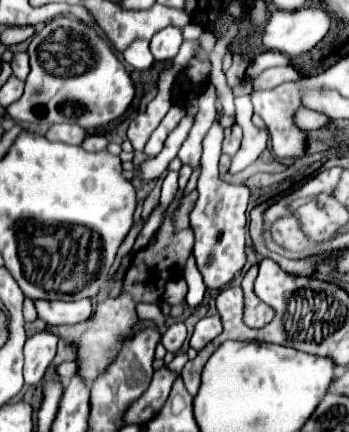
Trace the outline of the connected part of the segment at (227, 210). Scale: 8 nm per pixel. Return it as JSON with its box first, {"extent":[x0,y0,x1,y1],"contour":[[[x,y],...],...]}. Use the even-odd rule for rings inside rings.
{"extent":[191,121,249,289],"contour":[[[215,121],[203,139],[203,157],[201,157],[203,171],[197,183],[199,199],[195,203],[195,209],[191,211],[191,227],[195,231],[193,253],[195,253],[197,269],[201,271],[203,281],[209,289],[221,289],[245,265],[245,223],[247,223],[245,211],[249,201],[249,189],[221,181],[217,171],[221,157],[221,141],[223,141],[223,129]]]}

